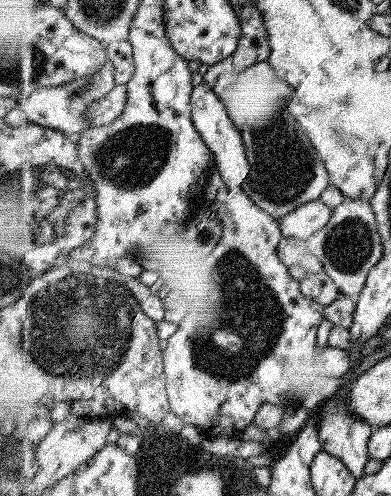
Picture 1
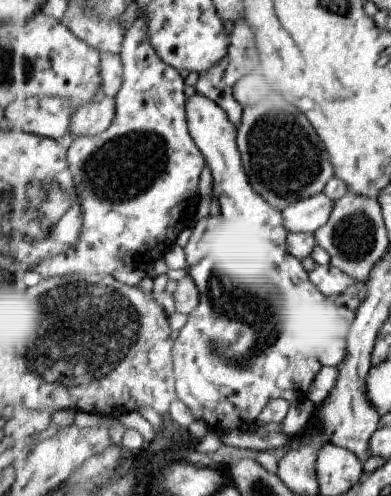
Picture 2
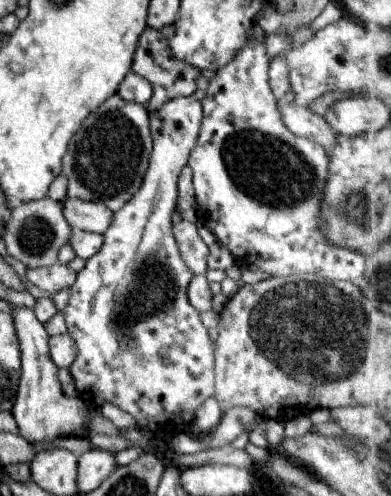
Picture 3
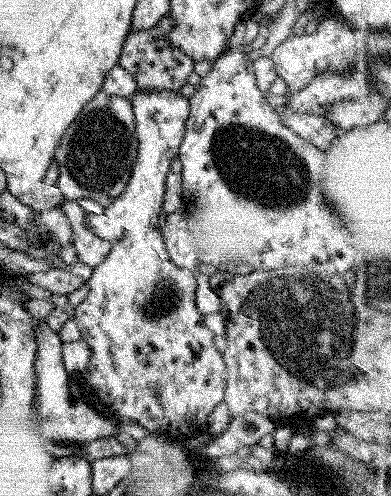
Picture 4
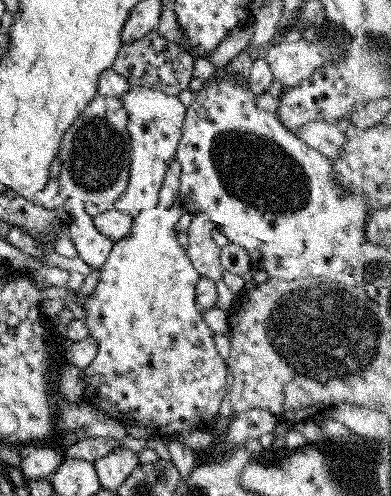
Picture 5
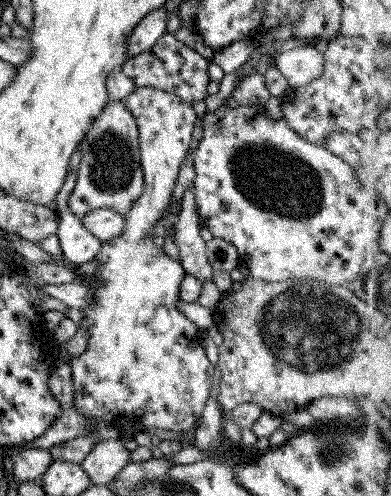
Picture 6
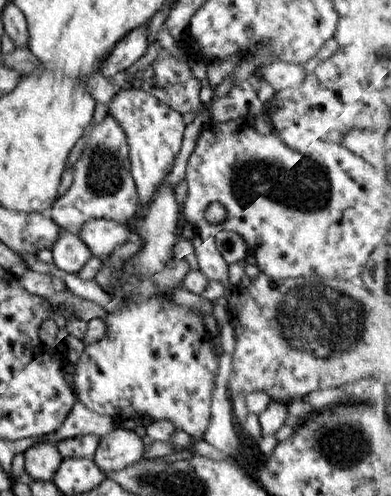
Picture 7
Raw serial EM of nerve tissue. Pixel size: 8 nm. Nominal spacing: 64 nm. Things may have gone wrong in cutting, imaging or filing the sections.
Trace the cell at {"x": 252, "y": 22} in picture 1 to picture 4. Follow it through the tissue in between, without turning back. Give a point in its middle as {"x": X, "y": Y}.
{"x": 146, "y": 55}

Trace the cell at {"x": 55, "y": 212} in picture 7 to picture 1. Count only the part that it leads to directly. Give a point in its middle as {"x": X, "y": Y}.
{"x": 277, "y": 165}

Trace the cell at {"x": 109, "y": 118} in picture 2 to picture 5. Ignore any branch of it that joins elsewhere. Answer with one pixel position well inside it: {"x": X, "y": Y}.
{"x": 330, "y": 140}

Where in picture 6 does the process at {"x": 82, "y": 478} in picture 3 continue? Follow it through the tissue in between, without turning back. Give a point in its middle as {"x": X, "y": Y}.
{"x": 106, "y": 459}

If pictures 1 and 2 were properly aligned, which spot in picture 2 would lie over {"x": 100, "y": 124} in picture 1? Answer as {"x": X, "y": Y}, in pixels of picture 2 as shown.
{"x": 94, "y": 132}

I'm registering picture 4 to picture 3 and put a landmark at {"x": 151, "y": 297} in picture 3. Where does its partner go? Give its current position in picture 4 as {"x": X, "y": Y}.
{"x": 162, "y": 303}

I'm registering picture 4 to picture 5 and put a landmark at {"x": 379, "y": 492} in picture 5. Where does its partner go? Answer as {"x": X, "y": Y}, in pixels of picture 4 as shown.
{"x": 377, "y": 495}

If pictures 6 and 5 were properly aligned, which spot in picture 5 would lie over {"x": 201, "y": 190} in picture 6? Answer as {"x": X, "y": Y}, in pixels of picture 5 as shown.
{"x": 188, "y": 187}

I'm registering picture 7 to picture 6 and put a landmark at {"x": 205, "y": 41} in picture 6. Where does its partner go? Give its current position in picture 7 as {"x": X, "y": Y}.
{"x": 196, "y": 49}

